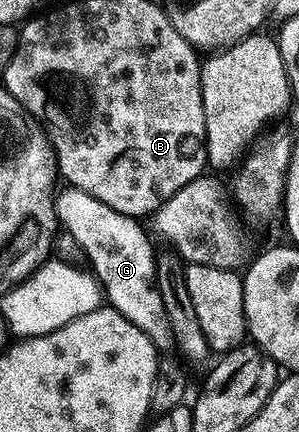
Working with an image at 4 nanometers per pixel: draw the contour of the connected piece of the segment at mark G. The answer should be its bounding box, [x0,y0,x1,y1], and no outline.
[56,188,171,346]

